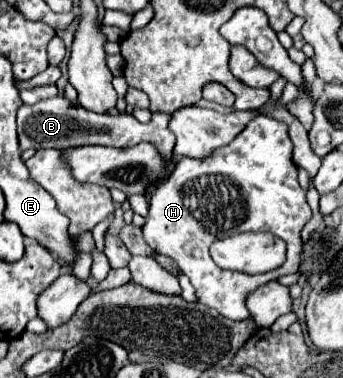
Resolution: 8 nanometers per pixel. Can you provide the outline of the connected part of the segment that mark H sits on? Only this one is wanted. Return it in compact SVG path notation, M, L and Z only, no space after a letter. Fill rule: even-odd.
M257 115L229 145L221 147L217 155L179 161L173 175L151 195L151 209L141 231L151 251L173 259L191 279L199 303L217 309L227 319L241 321L249 317L245 299L251 291L281 275L297 273L301 261L301 231L309 219L311 207L297 181L293 143L287 127L281 121ZM253 229L275 229L269 233L287 243L287 261L279 269L247 275L221 269L213 263L209 255L213 241Z

